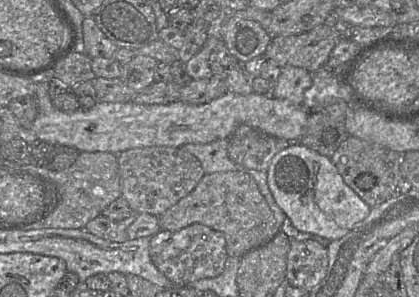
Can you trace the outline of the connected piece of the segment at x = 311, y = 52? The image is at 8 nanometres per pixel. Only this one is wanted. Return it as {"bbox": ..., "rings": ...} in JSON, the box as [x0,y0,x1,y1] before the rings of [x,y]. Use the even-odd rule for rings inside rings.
{"bbox":[264,22,341,73],"rings":[[[327,22],[308,32],[290,36],[272,37],[264,56],[267,61],[273,61],[281,68],[294,66],[314,73],[328,62],[333,48],[341,39],[341,35]]]}

